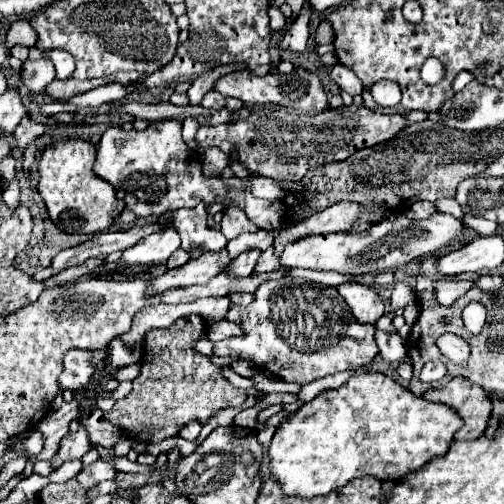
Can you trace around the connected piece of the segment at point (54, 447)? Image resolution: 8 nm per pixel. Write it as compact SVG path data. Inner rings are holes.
M68 402L68 404L62 404L58 410L46 414L40 420L38 432L44 436L44 448L36 456L36 460L50 460L58 452L58 444L60 444L62 436L68 432L68 424L76 418L78 418L78 410L76 410L74 402Z

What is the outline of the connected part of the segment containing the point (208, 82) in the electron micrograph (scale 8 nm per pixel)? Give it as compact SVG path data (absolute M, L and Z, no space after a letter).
M244 64L216 66L216 68L214 68L214 70L210 70L208 74L202 74L202 76L198 76L198 78L192 82L190 90L188 90L190 104L200 104L200 100L206 96L206 92L208 92L210 88L214 88L214 84L216 84L216 80L218 80L220 76L224 76L224 74L230 74L230 72L236 72L236 70L246 70L246 66L244 66Z

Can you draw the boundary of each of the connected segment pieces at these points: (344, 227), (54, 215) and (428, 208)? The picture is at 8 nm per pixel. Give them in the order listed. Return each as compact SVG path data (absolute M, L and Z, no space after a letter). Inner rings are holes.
M348 202L334 204L322 212L312 214L308 220L284 226L276 232L274 238L274 254L280 256L284 246L314 234L332 234L332 232L348 232L354 226L354 218L358 218L358 206L350 206Z
M58 140L52 142L38 162L40 182L36 186L42 196L50 220L70 234L94 234L106 230L118 214L124 210L124 202L116 198L114 186L102 182L92 172L96 160L96 148L84 140Z
M414 202L408 210L406 210L406 216L410 220L424 220L424 218L430 218L430 214L436 212L436 206L432 202Z

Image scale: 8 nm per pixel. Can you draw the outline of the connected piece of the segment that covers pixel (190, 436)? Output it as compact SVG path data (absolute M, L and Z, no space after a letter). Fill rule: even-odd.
M193 421L181 429L181 431L179 432L179 436L186 440L193 441L197 438L202 427L203 425L200 422Z

